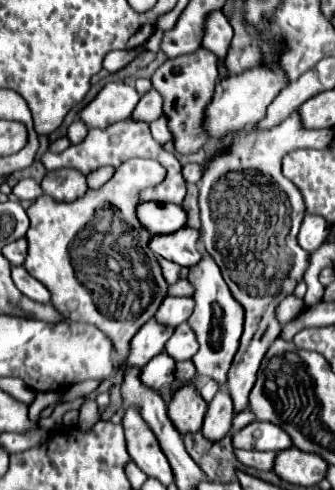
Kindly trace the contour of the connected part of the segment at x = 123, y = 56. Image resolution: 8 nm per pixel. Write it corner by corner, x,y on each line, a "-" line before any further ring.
122,49
122,51
110,51
104,57
104,69
110,73
116,73
118,69
126,67
132,59
136,59
136,49

